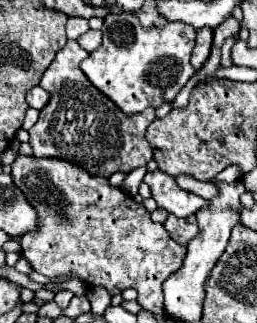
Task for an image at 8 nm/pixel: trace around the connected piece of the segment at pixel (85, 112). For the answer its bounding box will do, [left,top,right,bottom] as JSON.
[28,40,156,176]

